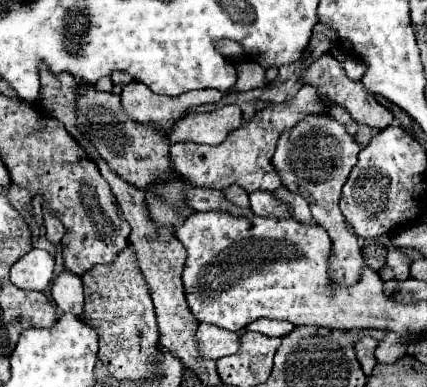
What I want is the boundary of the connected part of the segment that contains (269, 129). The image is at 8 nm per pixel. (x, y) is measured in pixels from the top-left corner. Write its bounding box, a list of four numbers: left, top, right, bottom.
[170,87,324,193]

